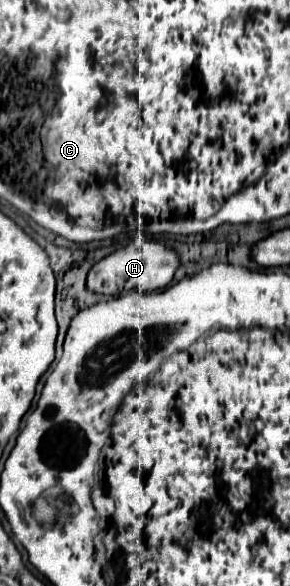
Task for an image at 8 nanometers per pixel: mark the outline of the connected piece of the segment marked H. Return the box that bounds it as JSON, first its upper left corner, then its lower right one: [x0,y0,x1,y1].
[87,239,179,295]

